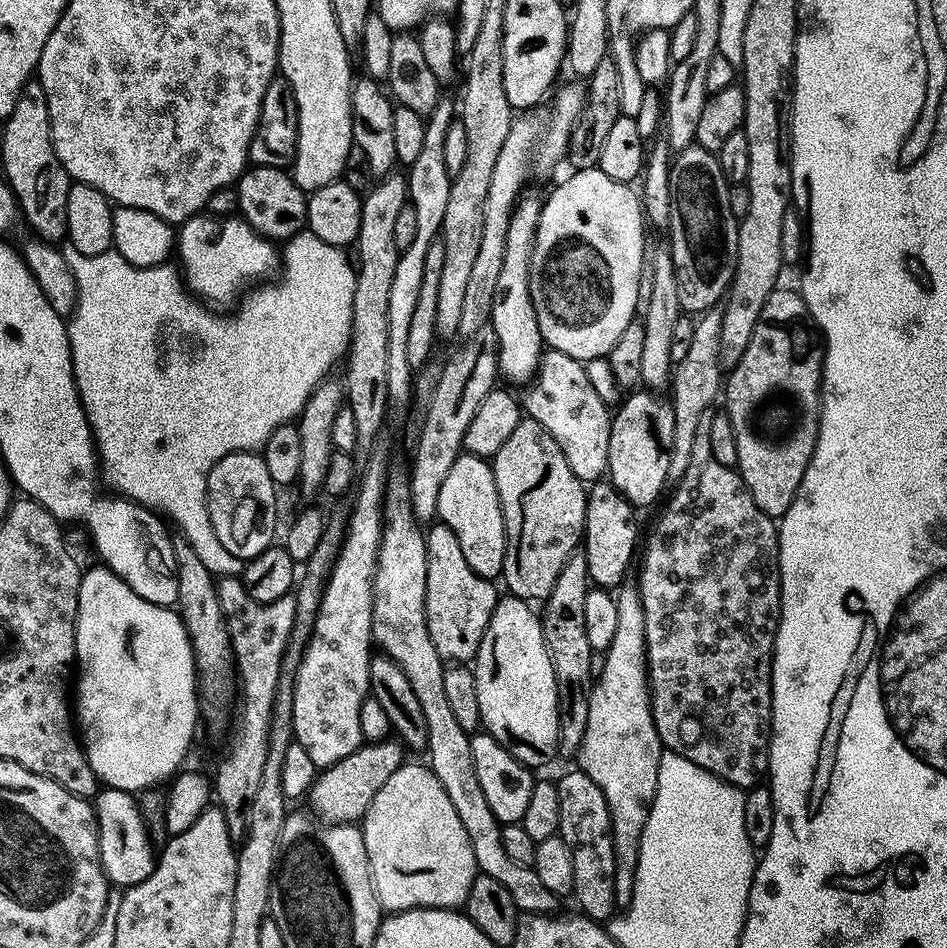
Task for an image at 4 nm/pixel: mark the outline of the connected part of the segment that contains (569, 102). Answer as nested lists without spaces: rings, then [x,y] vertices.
[[[576,84],[565,88],[557,87],[554,92],[556,101],[552,104],[552,113],[548,116],[548,125],[543,128],[536,114],[520,114],[513,119],[510,134],[502,142],[498,162],[494,162],[494,175],[490,178],[490,190],[486,194],[486,210],[482,214],[482,243],[478,250],[474,267],[470,273],[470,282],[466,285],[466,298],[462,302],[462,320],[459,335],[472,338],[480,327],[487,325],[492,311],[494,286],[498,286],[498,273],[502,270],[502,254],[506,254],[506,230],[510,226],[512,209],[525,191],[524,183],[537,164],[540,168],[552,168],[561,159],[565,159],[572,128],[584,110],[585,89]]]

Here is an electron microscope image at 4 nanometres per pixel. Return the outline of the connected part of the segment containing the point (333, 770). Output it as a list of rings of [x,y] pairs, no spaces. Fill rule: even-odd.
[[[389,738],[361,744],[354,754],[342,758],[342,762],[323,769],[312,781],[306,793],[306,800],[312,803],[311,811],[326,824],[350,824],[359,821],[368,811],[374,794],[386,786],[386,778],[394,774],[405,763],[406,748],[399,739]]]

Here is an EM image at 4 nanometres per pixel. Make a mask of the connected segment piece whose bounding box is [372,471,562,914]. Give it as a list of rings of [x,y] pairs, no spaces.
[[[393,471],[384,485],[384,529],[380,535],[380,553],[376,555],[376,576],[372,580],[372,639],[378,648],[380,644],[379,651],[405,672],[418,702],[422,702],[428,727],[427,763],[438,782],[442,782],[442,790],[446,790],[458,818],[462,818],[462,826],[466,826],[466,838],[470,838],[477,869],[483,875],[495,878],[506,889],[510,898],[514,898],[517,913],[552,914],[562,904],[561,897],[555,896],[538,879],[532,865],[514,862],[514,858],[506,854],[502,825],[486,803],[486,794],[482,794],[478,773],[474,771],[470,733],[454,718],[446,702],[446,690],[442,690],[446,664],[438,650],[434,650],[426,626],[426,536],[412,512],[408,475],[407,471]]]

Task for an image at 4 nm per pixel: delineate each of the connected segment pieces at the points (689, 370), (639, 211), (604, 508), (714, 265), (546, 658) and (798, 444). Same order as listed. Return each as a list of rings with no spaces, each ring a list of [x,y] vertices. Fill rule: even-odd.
[[[712,314],[701,315],[695,321],[690,342],[683,345],[682,352],[684,357],[675,361],[670,381],[672,412],[676,415],[676,449],[673,447],[670,452],[670,472],[673,477],[682,475],[684,467],[685,472],[689,467],[692,442],[698,432],[698,418],[713,407],[712,399],[715,396],[717,399],[722,384],[719,319]]]
[[[598,166],[595,168],[576,170],[571,174],[573,176],[570,177],[569,180],[562,181],[561,184],[549,194],[548,200],[546,196],[546,199],[543,201],[540,209],[538,230],[536,231],[536,241],[532,243],[532,257],[530,258],[528,281],[530,282],[530,298],[534,306],[534,314],[538,318],[538,326],[540,327],[540,333],[542,334],[545,345],[547,345],[551,351],[561,352],[575,360],[587,362],[599,356],[607,357],[609,353],[611,353],[614,342],[618,342],[622,330],[626,330],[626,326],[633,323],[634,317],[637,315],[638,276],[639,270],[644,263],[643,252],[646,249],[646,243],[644,243],[644,228],[646,229],[646,221],[640,197],[633,189],[631,192],[631,187],[629,187],[628,184],[619,184],[614,178],[607,176]]]
[[[610,482],[593,483],[587,489],[587,493],[582,550],[586,554],[588,579],[597,588],[616,590],[625,583],[624,575],[627,574],[631,564],[633,567],[634,557],[638,552],[638,540],[636,544],[638,512]],[[632,555],[634,555],[633,560]]]
[[[693,143],[671,157],[670,167],[670,218],[666,235],[672,239],[670,251],[676,267],[676,281],[680,291],[680,306],[685,313],[704,314],[725,299],[728,285],[736,272],[736,255],[738,254],[738,217],[730,210],[730,187],[722,174],[722,166],[715,152],[706,150]]]
[[[511,594],[497,599],[496,609],[484,631],[480,648],[476,652],[474,671],[478,686],[478,710],[483,727],[496,739],[518,762],[527,768],[539,770],[543,764],[557,759],[559,746],[559,702],[556,693],[554,666],[550,662],[550,654],[546,650],[546,642],[542,634],[540,616],[531,603],[519,600]]]
[[[777,286],[772,289],[772,293],[766,298],[762,306],[762,312],[758,322],[754,326],[754,334],[750,334],[750,342],[746,346],[740,361],[731,365],[729,374],[722,384],[722,400],[724,396],[723,411],[727,413],[729,422],[732,424],[733,442],[736,444],[736,463],[735,467],[744,479],[744,485],[748,487],[748,493],[754,498],[754,502],[763,510],[767,516],[773,518],[783,517],[784,511],[792,505],[793,498],[796,497],[798,486],[802,482],[804,472],[808,468],[808,463],[812,460],[812,451],[816,448],[816,435],[820,429],[820,377],[824,370],[824,350],[818,329],[808,314],[808,307],[804,297],[800,295],[795,287],[783,288]]]

